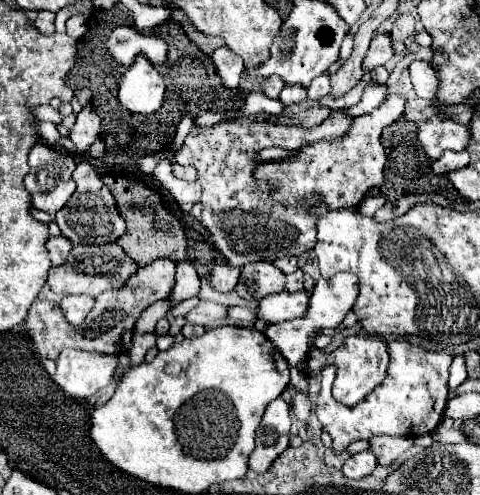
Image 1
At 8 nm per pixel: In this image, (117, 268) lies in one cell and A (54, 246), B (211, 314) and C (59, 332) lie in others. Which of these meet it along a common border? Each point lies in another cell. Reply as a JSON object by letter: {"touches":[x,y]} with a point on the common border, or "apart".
{"A":{"touches":[66,259]},"B":"apart","C":{"touches":[119,285]}}

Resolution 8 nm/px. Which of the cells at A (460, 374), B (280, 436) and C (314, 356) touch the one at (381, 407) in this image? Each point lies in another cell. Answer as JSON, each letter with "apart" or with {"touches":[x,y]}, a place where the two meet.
{"A":{"touches":[448,374]},"B":"apart","C":{"touches":[370,392]}}

